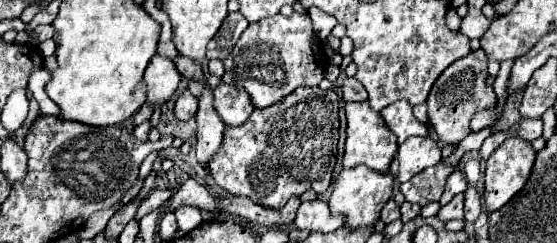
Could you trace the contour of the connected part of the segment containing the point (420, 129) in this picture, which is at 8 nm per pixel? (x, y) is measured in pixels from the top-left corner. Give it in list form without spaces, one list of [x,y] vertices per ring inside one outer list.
[[[406,101],[392,103],[384,111],[380,111],[380,115],[384,117],[388,129],[398,137],[398,145],[402,145],[412,135],[420,135],[420,137],[430,135],[428,127],[418,123],[418,119],[412,115],[412,105]]]

